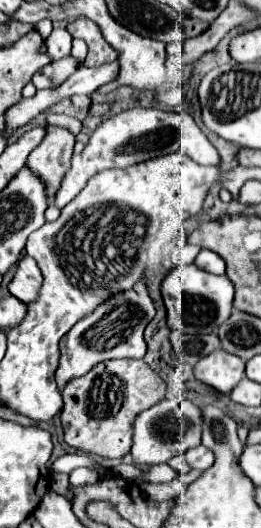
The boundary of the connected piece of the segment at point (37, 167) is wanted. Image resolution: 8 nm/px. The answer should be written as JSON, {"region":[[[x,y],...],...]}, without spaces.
{"region":[[[48,127],[44,141],[28,155],[26,167],[40,177],[46,187],[48,201],[54,199],[64,175],[70,171],[74,135],[64,127]]]}

